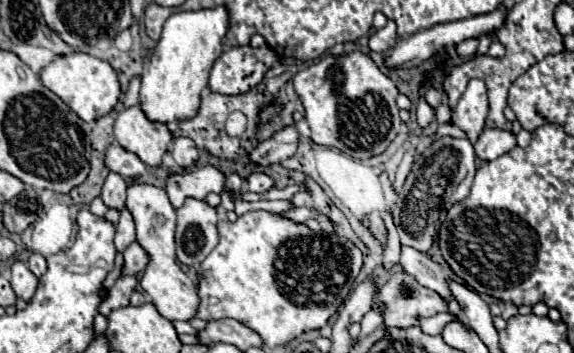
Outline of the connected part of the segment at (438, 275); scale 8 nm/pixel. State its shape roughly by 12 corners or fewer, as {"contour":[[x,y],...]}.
{"contour":[[401,248],[403,270],[435,290],[447,312],[467,326],[445,272],[427,254]]}

